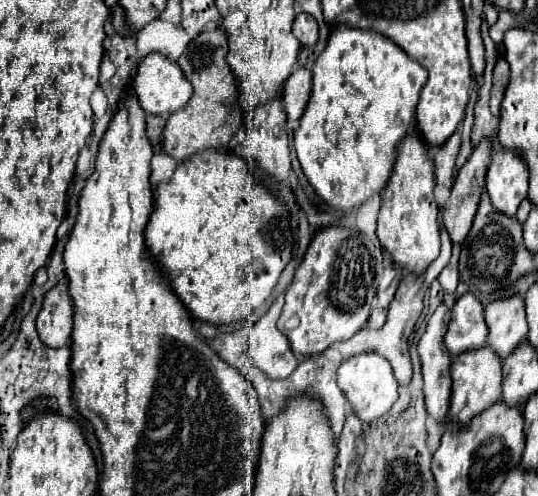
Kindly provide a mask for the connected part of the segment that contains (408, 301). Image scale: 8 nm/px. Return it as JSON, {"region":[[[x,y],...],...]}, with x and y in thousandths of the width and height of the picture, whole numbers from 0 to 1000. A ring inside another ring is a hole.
{"region":[[[820,456],[820,512],[816,512],[816,520],[809,520],[809,524],[797,532],[797,540],[794,540],[794,548],[786,548],[786,556],[753,552],[753,556],[745,560],[742,581],[738,581],[738,593],[734,593],[734,605],[730,605],[727,617],[723,617],[716,653],[712,653],[704,665],[671,665],[671,669],[664,669],[656,681],[649,681],[649,685],[641,685],[641,690],[630,690],[630,694],[619,694],[615,702],[630,706],[630,710],[634,710],[638,718],[645,718],[645,722],[664,718],[667,710],[697,710],[697,714],[712,718],[712,722],[727,734],[738,770],[742,770],[745,778],[757,778],[757,774],[764,770],[764,722],[760,722],[760,690],[757,690],[757,681],[760,681],[760,673],[768,669],[771,649],[775,649],[779,637],[783,637],[786,601],[790,601],[790,589],[794,589],[797,573],[816,556],[816,548],[827,540],[827,532],[831,532],[835,520],[838,520],[838,496],[842,496],[842,492],[838,492],[838,484],[835,484],[835,476],[831,476],[831,464]]]}

